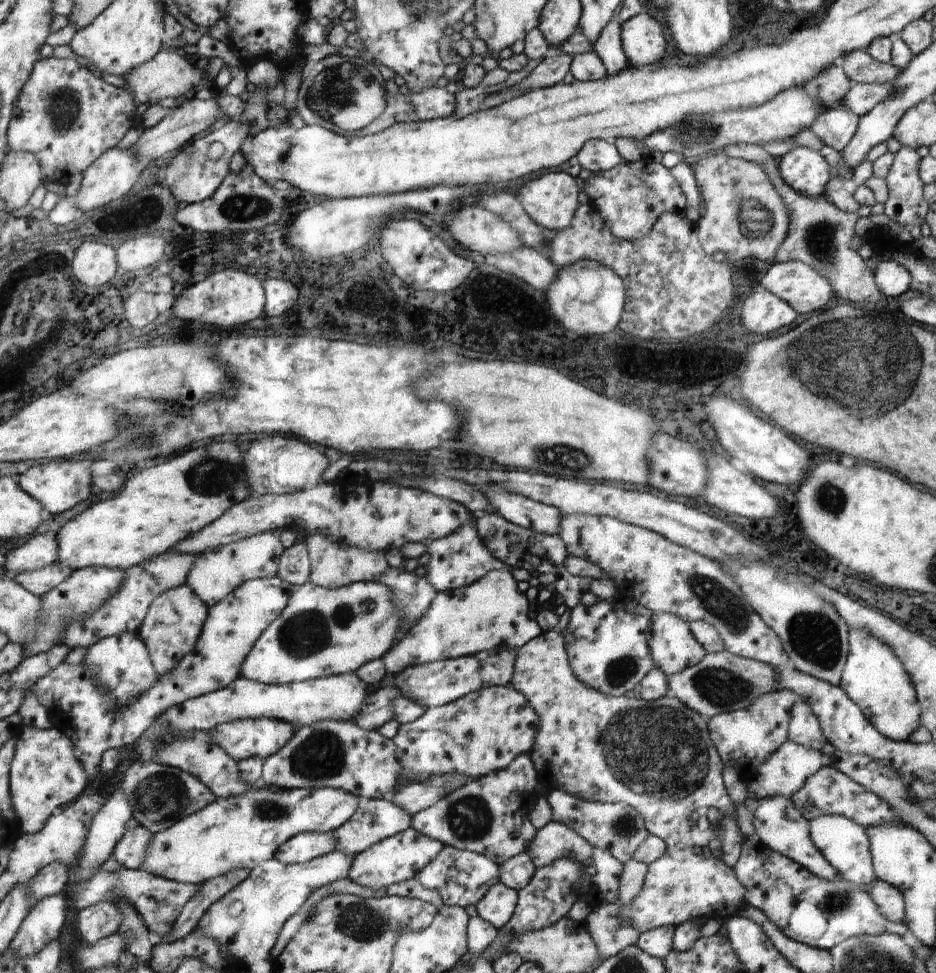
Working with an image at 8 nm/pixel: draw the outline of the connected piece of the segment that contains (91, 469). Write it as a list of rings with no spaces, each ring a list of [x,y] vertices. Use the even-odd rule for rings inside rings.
[[[54,459],[47,464],[31,466],[20,476],[20,484],[33,497],[36,497],[52,514],[60,514],[72,510],[74,506],[86,502],[92,496],[92,488],[96,488],[95,459]]]

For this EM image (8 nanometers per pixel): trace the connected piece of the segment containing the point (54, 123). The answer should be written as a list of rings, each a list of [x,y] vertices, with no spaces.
[[[46,57],[40,59],[23,88],[17,104],[18,112],[9,128],[9,150],[28,151],[38,157],[43,168],[43,182],[57,182],[67,185],[72,176],[85,172],[104,154],[118,146],[128,130],[141,126],[142,110],[135,101],[133,92],[116,87],[98,78],[92,70],[73,59]]]

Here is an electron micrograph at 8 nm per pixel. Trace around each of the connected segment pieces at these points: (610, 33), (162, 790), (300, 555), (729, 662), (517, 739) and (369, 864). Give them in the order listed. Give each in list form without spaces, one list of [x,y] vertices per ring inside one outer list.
[[[612,17],[599,39],[593,44],[594,52],[604,63],[608,76],[618,75],[630,66],[627,53],[623,49],[622,25]]]
[[[154,760],[136,761],[127,770],[122,784],[134,809],[136,820],[154,834],[167,831],[183,818],[210,806],[219,799],[204,781],[191,772]]]
[[[301,537],[293,546],[283,551],[279,560],[278,576],[297,589],[299,585],[309,581],[310,573],[309,552]]]
[[[728,651],[706,653],[704,659],[686,670],[670,675],[670,694],[685,705],[708,718],[720,713],[734,713],[751,706],[756,699],[772,691],[782,690],[781,680],[776,679],[771,665],[754,659],[736,656]]]
[[[512,685],[486,687],[454,702],[430,707],[418,720],[401,724],[393,738],[402,766],[401,786],[425,782],[432,775],[460,773],[477,779],[500,771],[510,766],[518,755],[532,750],[538,726],[539,716],[527,696]]]
[[[411,826],[398,835],[381,840],[352,859],[348,878],[366,888],[386,888],[396,882],[414,878],[424,867],[430,865],[443,848],[443,843],[418,832]]]

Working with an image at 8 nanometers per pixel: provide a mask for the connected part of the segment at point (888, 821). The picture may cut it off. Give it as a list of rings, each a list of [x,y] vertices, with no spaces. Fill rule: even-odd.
[[[826,763],[815,775],[808,778],[804,786],[796,791],[790,799],[808,822],[820,815],[842,815],[865,829],[880,825],[906,824],[902,822],[899,812],[893,809],[883,797],[864,788],[847,774],[830,766],[829,763]]]

